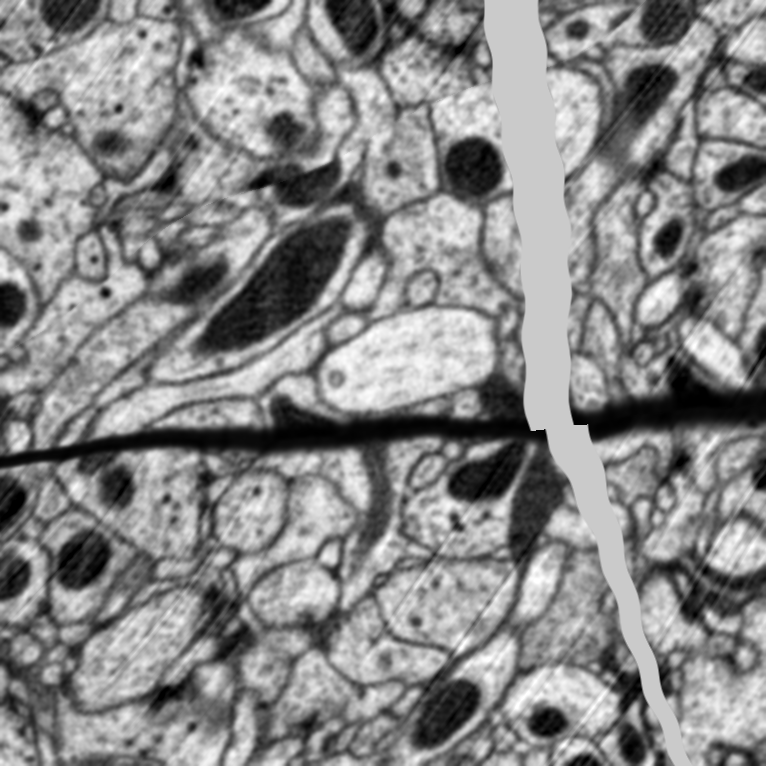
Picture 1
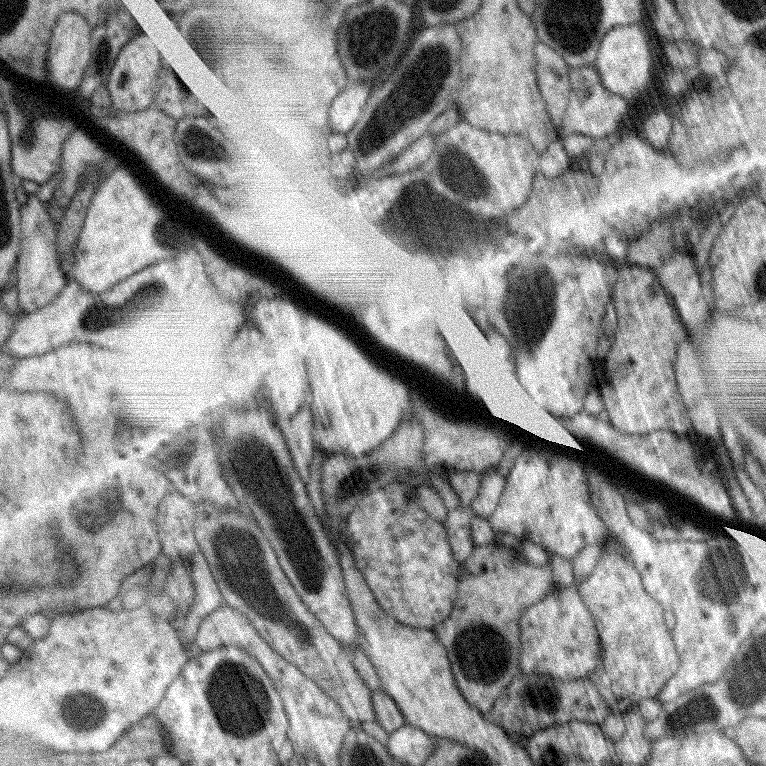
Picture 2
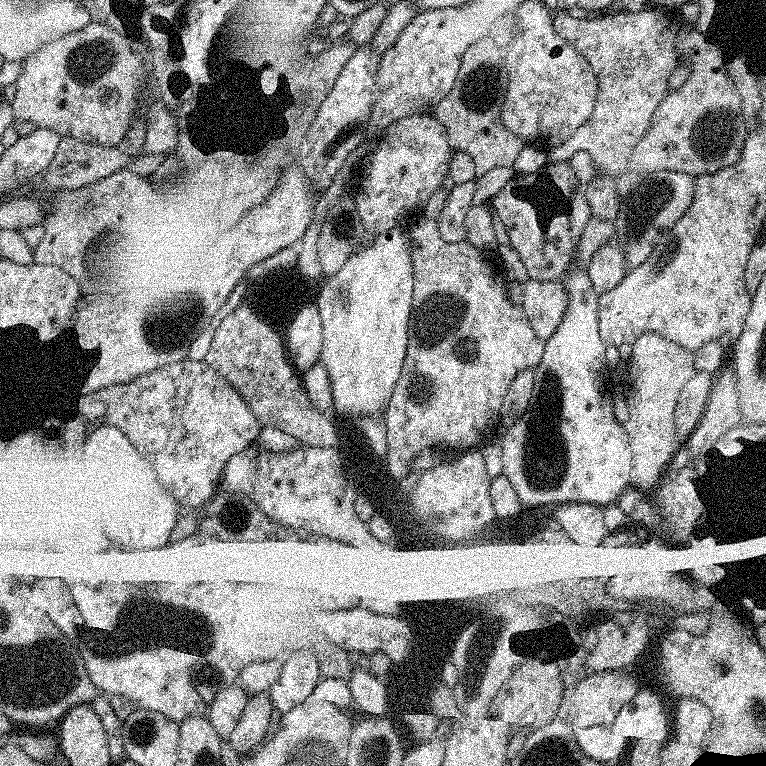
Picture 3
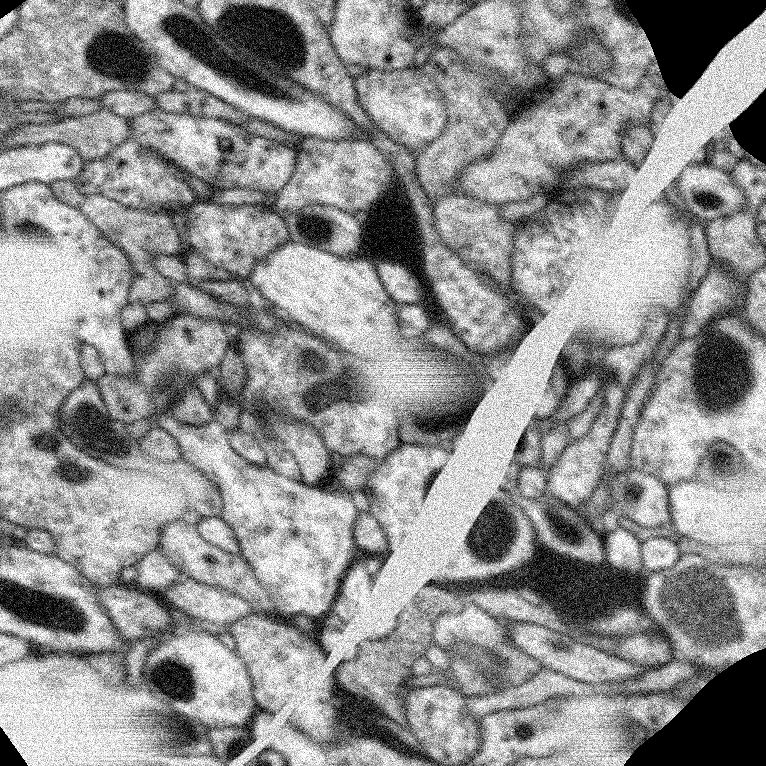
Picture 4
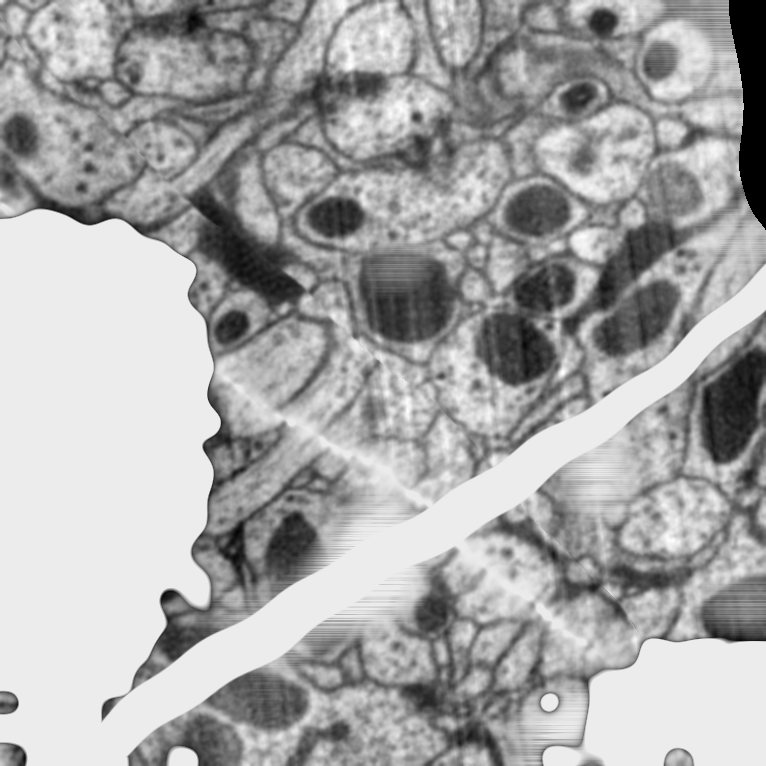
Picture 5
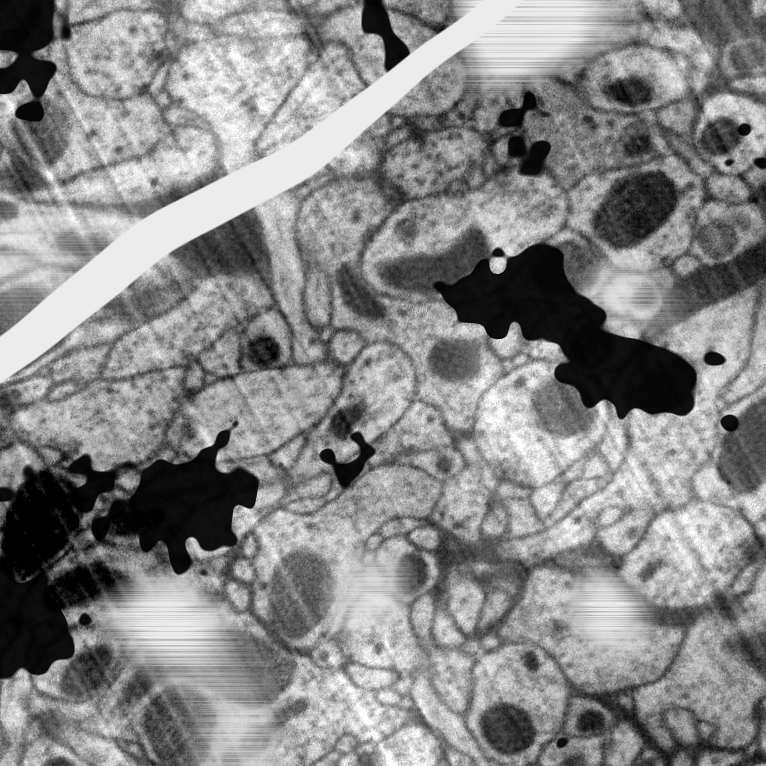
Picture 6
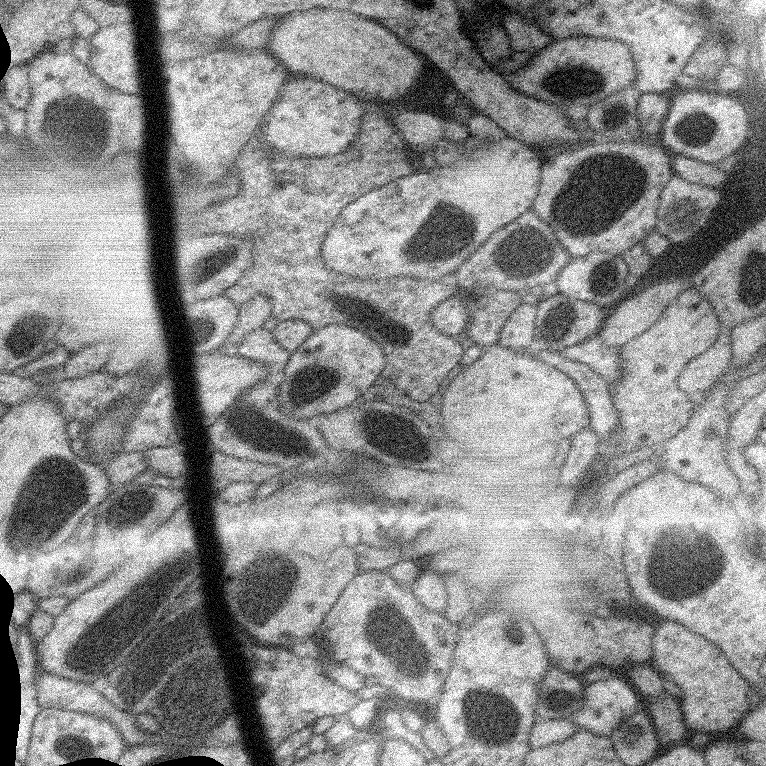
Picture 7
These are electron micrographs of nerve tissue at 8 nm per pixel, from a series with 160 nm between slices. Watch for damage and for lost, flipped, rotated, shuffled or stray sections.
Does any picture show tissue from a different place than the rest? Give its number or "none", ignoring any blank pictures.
none

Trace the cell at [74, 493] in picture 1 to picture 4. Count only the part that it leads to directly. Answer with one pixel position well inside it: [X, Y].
[140, 235]

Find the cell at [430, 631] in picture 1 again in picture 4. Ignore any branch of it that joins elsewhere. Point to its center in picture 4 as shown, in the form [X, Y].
[193, 556]

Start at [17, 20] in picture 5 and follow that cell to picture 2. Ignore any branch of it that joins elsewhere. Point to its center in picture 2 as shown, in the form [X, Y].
[97, 673]

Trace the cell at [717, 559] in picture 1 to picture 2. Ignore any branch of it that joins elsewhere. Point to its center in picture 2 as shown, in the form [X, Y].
[624, 59]

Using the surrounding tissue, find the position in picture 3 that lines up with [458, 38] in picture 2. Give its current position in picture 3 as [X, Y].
[448, 754]

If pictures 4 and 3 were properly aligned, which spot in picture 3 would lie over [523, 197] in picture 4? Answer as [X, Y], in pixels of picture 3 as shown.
[167, 352]

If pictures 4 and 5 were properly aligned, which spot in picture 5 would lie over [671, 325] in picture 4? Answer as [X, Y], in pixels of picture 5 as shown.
[458, 77]

